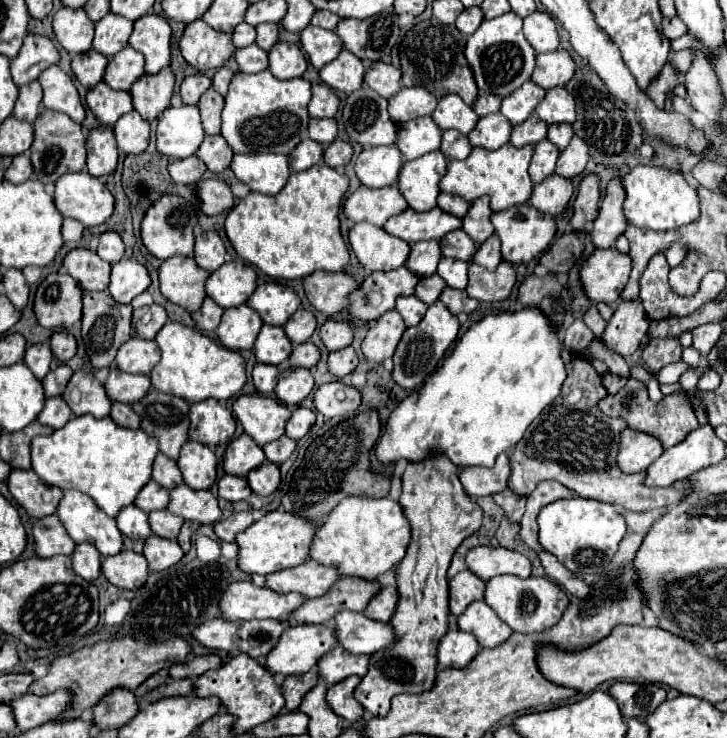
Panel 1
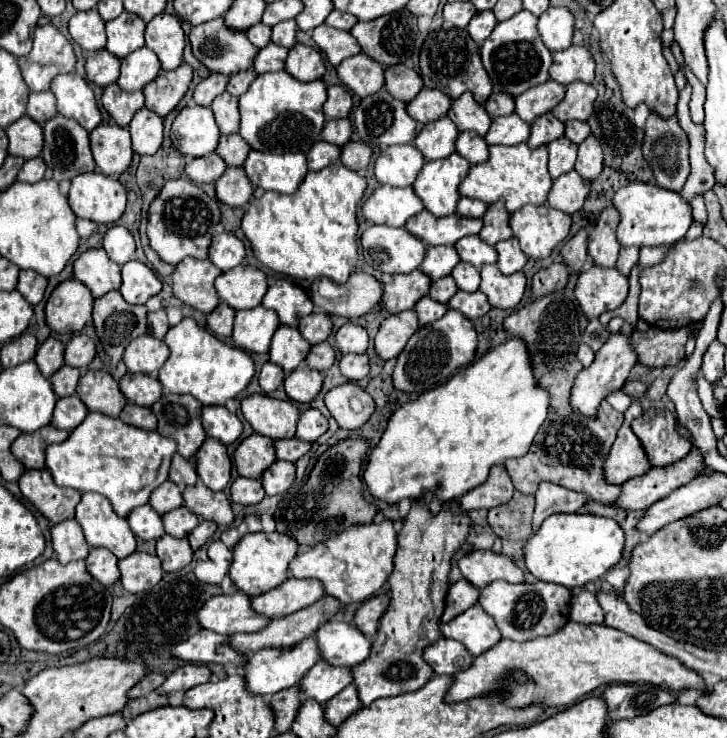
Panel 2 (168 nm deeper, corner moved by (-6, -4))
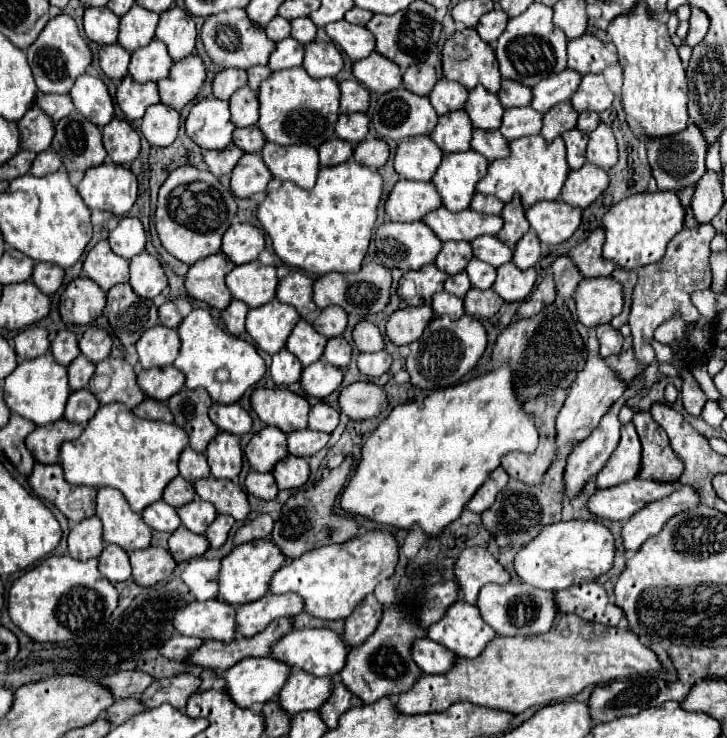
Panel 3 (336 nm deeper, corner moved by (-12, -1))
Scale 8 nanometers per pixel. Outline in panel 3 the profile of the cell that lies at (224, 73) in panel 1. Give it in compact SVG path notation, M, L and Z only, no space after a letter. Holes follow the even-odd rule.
M252 67L252 69L248 69L248 87L254 89L254 91L258 91L260 81L264 81L270 73L272 71L268 67Z

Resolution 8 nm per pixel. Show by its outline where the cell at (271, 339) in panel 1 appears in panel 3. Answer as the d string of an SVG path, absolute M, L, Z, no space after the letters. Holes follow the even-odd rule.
M300 319L296 323L296 327L292 329L288 341L286 341L286 349L292 355L296 355L300 359L300 363L306 367L306 365L310 365L310 363L320 359L326 341L328 339L324 335L316 333L314 327L308 321Z

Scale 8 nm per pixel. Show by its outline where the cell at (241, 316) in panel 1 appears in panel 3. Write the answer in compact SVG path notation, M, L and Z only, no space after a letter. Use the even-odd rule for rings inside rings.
M274 299L262 307L248 311L246 333L262 351L274 355L284 347L298 319L300 315L292 305L284 305Z

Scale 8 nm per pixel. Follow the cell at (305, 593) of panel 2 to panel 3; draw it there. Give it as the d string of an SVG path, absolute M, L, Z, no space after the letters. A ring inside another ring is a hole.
M282 593L280 597L264 595L258 601L248 605L240 605L236 609L238 633L244 637L252 637L268 627L278 617L296 617L304 609L304 601L296 597L296 593Z

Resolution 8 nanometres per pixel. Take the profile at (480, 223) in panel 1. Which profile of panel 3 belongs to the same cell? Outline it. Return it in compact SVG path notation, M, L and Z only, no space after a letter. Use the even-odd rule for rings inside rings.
M518 195L512 197L512 201L508 201L504 205L504 211L500 213L500 217L504 217L504 229L500 229L498 239L512 249L518 243L518 239L530 229L528 221L524 217L524 207L522 207Z

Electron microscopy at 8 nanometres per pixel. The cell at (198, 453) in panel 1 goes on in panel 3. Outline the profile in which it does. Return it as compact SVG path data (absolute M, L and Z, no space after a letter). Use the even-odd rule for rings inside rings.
M220 431L208 445L206 451L210 473L216 479L230 479L236 481L238 473L242 469L242 449L240 449L240 437Z

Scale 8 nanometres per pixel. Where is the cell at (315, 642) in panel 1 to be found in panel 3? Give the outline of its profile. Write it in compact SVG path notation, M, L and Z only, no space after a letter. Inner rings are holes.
M246 657L224 673L224 687L236 705L250 707L274 699L290 671L280 661L272 661L272 657Z

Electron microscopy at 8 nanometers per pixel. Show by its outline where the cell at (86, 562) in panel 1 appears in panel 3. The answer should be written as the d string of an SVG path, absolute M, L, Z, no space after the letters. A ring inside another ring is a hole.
M106 545L102 555L98 557L98 569L100 573L110 581L110 583L118 583L118 581L126 581L130 577L130 561L124 549L120 549L118 545Z

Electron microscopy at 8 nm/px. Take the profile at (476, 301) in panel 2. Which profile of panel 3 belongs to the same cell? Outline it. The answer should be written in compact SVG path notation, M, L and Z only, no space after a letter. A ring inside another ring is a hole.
M472 287L464 297L464 311L474 317L492 317L502 303L502 297L496 295L492 289L480 291Z

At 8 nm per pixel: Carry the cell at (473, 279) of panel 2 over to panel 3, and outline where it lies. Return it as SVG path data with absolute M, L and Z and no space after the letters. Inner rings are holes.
M472 259L466 267L466 273L472 281L472 287L478 287L478 289L490 289L496 279L496 269L480 259Z

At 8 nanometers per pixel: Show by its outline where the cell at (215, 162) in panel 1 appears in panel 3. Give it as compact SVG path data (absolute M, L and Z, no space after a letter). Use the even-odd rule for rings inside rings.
M256 125L252 127L244 127L244 129L236 129L234 137L232 137L234 145L240 147L244 153L260 153L264 147L264 135L260 133L260 129Z

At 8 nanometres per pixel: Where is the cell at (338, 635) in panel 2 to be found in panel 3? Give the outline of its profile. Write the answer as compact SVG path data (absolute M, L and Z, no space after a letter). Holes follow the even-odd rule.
M320 627L320 629L294 629L288 635L284 635L274 647L272 647L272 657L280 659L284 663L288 663L290 667L298 667L304 669L312 675L324 677L324 675L336 675L340 673L340 669L344 667L348 655L348 645L344 645L344 639L328 629L328 627Z

